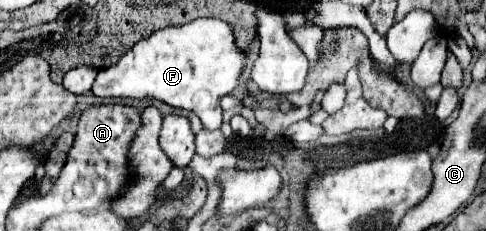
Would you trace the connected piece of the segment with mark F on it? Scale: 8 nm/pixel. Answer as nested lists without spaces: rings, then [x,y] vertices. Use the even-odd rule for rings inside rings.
[[[196,18],[182,26],[168,26],[156,30],[152,36],[134,44],[134,48],[128,50],[114,66],[102,68],[98,72],[96,82],[92,86],[92,94],[100,98],[134,98],[134,100],[156,98],[160,102],[168,102],[168,106],[172,108],[194,112],[200,118],[204,130],[216,130],[222,124],[220,100],[238,86],[238,78],[244,64],[246,56],[240,48],[236,48],[232,28],[226,22],[216,18]]]

